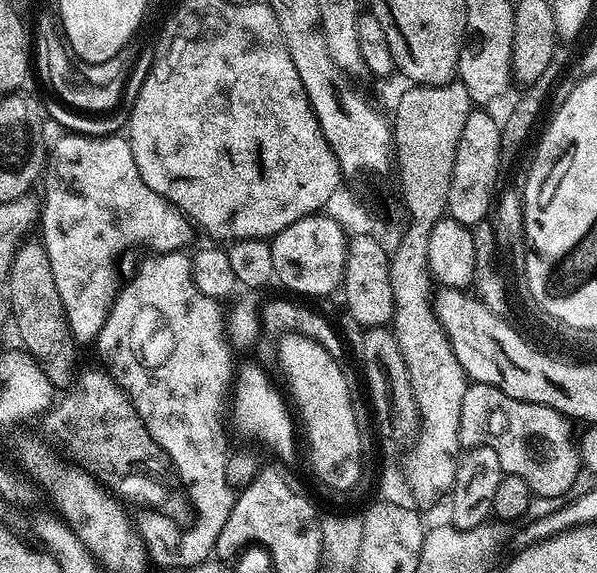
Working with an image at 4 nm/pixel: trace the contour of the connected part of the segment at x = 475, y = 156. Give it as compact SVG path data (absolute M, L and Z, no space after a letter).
M470 111L467 123L463 126L463 134L459 134L459 150L455 150L455 170L451 174L451 190L447 194L448 219L466 226L480 225L480 220L488 212L490 214L502 170L501 124L485 112L488 111Z

